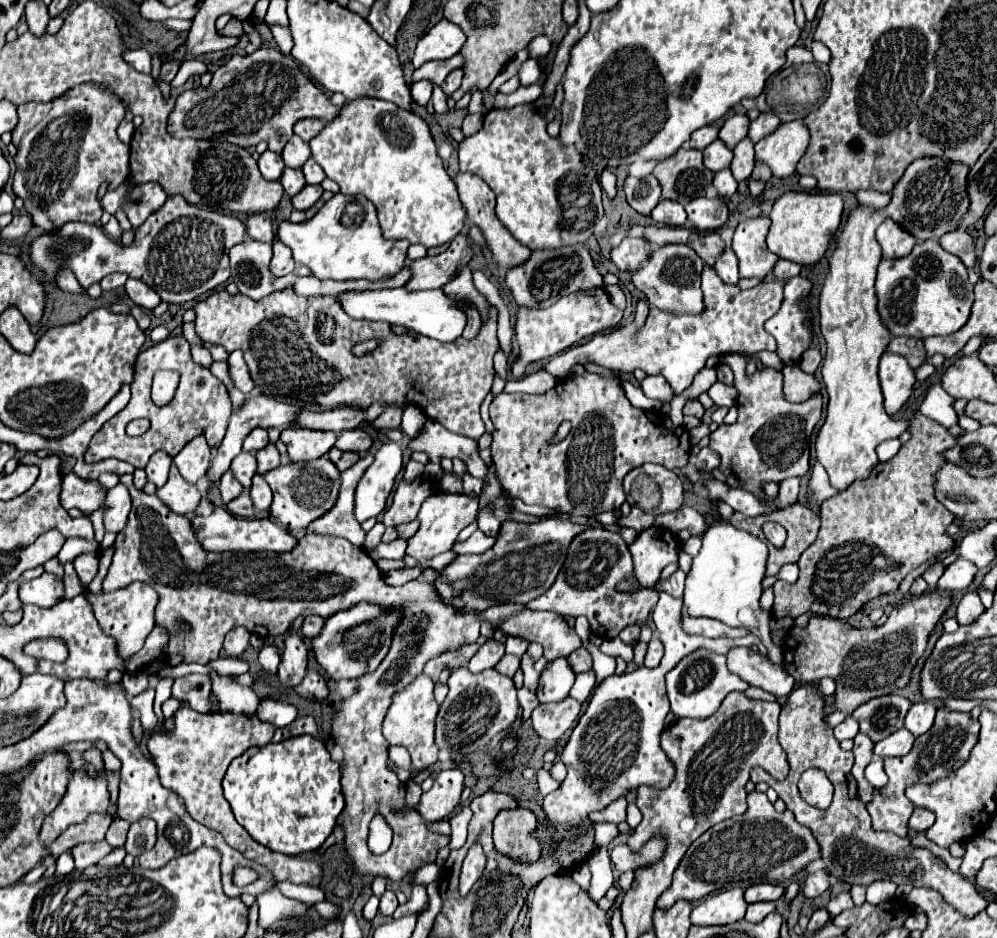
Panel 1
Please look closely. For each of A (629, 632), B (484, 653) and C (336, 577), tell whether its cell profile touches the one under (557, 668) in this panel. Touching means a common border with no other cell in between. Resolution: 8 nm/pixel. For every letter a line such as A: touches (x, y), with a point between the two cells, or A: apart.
A: apart
B: apart
C: touches (557, 658)

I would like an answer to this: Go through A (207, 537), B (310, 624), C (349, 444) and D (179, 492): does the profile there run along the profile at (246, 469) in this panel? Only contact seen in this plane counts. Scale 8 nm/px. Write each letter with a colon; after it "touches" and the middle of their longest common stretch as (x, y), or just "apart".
A: apart
B: apart
C: apart
D: apart

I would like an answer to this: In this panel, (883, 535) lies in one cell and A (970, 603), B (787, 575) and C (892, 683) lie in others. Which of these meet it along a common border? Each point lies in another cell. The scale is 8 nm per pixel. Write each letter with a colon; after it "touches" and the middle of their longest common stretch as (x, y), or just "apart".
A: apart
B: touches (796, 579)
C: touches (830, 617)

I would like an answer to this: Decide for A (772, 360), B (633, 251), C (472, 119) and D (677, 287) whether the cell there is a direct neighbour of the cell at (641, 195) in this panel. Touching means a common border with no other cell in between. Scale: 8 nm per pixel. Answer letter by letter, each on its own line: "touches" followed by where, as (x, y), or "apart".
A: apart
B: apart
C: apart
D: apart

